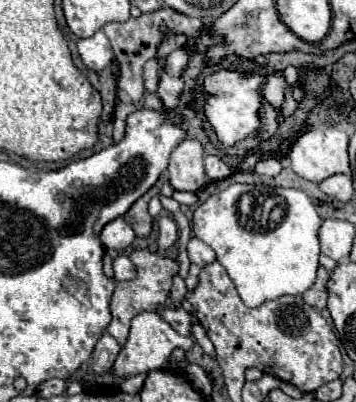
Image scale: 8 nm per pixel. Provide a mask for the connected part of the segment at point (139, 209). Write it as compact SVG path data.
M160 178L147 194L143 194L143 196L135 202L137 234L141 234L141 238L147 238L147 236L151 234L151 230L153 230L153 218L151 218L151 214L147 212L147 204L149 204L149 200L151 200L153 196L157 196L157 194L159 194L159 190L161 190L163 182L163 178Z

